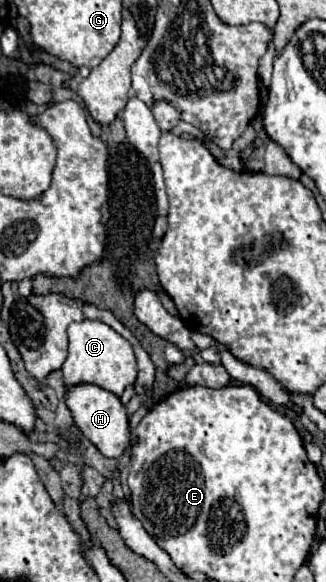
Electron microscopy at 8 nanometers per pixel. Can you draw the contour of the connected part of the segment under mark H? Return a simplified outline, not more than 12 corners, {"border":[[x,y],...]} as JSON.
{"border":[[89,383],[67,391],[79,431],[103,457],[133,439],[117,395]]}

